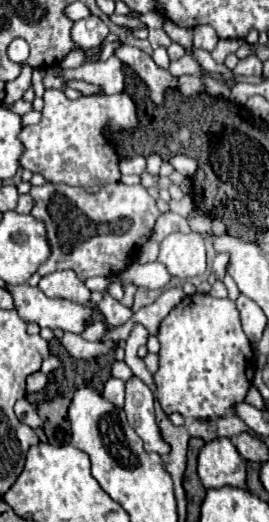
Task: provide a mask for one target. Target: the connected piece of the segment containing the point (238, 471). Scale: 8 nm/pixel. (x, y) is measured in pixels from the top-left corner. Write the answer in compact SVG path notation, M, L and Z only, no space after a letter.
M218 436L202 446L198 454L198 476L206 488L244 488L246 468L232 440Z

